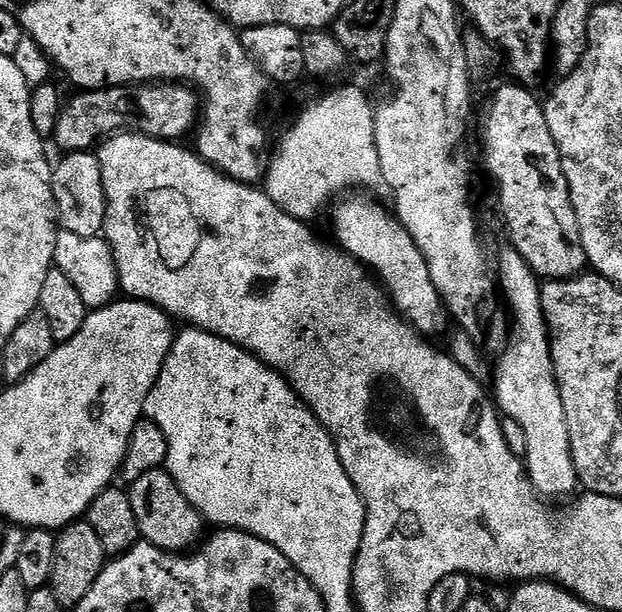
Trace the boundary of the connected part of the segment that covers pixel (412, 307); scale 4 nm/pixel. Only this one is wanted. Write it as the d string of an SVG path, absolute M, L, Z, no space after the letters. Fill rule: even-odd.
M349 194L331 208L332 227L336 230L335 242L357 263L368 269L373 267L380 274L379 282L388 286L387 294L390 299L392 294L391 302L395 310L421 335L433 337L432 335L438 334L444 327L446 308L429 281L425 261L413 245L408 230L402 226L395 214L389 208L387 211L386 208L379 207L374 200L367 199L364 195L367 194Z

